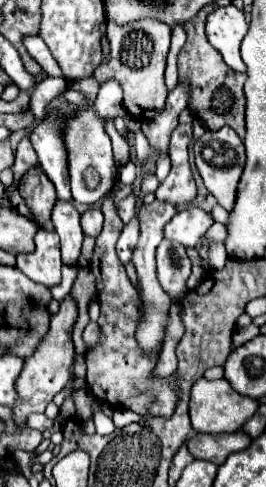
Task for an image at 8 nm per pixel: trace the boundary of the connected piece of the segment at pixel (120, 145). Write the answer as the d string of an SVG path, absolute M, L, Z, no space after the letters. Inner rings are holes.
M110 120L106 126L108 126L108 128L106 128L106 130L108 130L108 136L112 138L112 146L114 146L114 160L116 160L118 176L120 176L120 168L122 168L122 164L130 160L130 146L128 146L128 142L126 142L118 132L116 132L112 120Z

